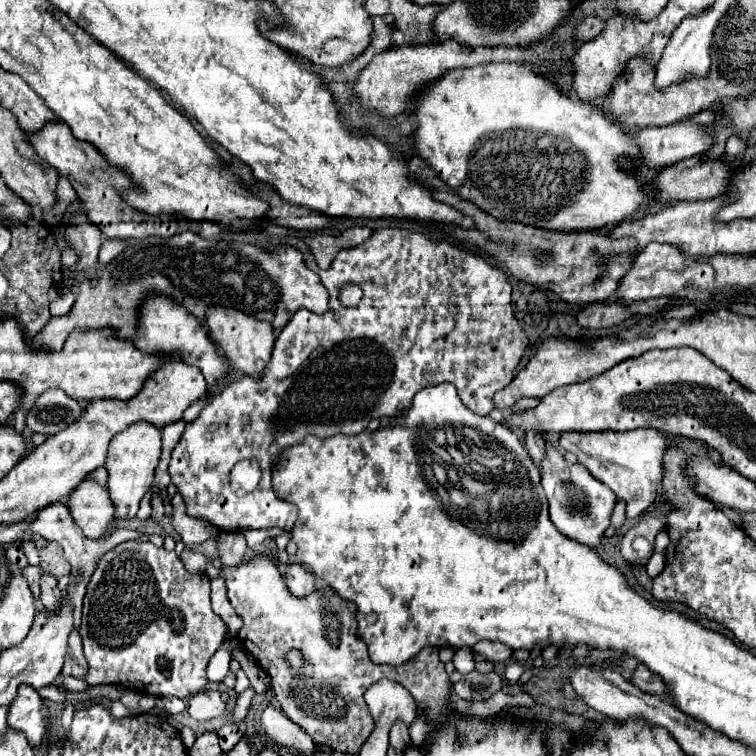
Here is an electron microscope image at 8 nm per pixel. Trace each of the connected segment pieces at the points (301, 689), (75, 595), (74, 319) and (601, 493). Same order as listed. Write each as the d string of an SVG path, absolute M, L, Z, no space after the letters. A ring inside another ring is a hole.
M264 553L236 567L222 565L222 577L226 579L232 607L244 619L244 627L238 633L242 647L270 675L272 689L286 717L302 727L316 745L328 743L334 751L358 755L358 749L374 731L374 717L364 701L364 693L382 677L404 685L418 705L436 715L436 729L442 727L440 723L444 723L446 717L452 683L444 671L444 663L438 659L436 647L424 647L400 667L372 663L366 643L356 635L352 603L338 597L328 585L306 597L290 595L278 567ZM292 649L298 649L304 659L304 667L298 675L286 665L286 653Z
M52 503L52 505L40 509L38 515L36 515L36 519L34 519L32 525L30 525L30 531L42 535L42 537L48 539L48 541L56 541L56 543L60 543L60 545L64 547L64 557L66 557L66 559L70 561L70 565L72 565L72 575L70 575L72 585L68 587L68 597L70 597L72 603L74 603L74 621L76 621L76 625L80 623L82 597L84 597L84 591L86 591L86 583L88 583L88 579L92 577L92 571L96 569L98 557L104 555L106 551L110 551L112 547L116 547L116 545L122 543L122 541L133 539L138 540L140 535L140 531L132 531L132 529L116 529L114 535L110 535L110 539L108 539L106 543L102 543L102 541L96 543L96 541L88 539L88 537L80 531L80 527L76 527L76 523L74 523L72 515L68 515L68 507L66 507L64 503Z
M182 231L170 239L160 239L160 237L146 237L142 241L136 241L128 249L124 249L112 263L108 263L102 269L102 277L96 287L90 283L80 283L78 285L78 299L68 315L54 317L48 327L32 339L34 347L48 347L48 349L60 349L64 341L68 339L70 331L74 329L104 329L110 327L110 319L114 315L134 315L138 311L140 301L148 291L160 291L164 295L172 295L180 305L184 305L192 315L198 319L204 319L204 311L210 305L224 305L224 307L236 307L242 309L244 313L270 321L272 325L276 323L276 331L282 331L282 327L290 321L290 311L292 315L306 307L312 313L326 313L328 311L328 291L320 283L320 277L310 271L302 259L302 253L296 251L294 247L280 247L272 253L266 253L264 249L248 243L238 243L238 241L222 241L222 239L202 239L194 231Z
M546 445L546 453L542 459L542 487L546 491L550 503L550 519L552 523L568 537L576 539L588 547L602 547L604 531L610 525L610 515L614 509L612 491L604 487L604 483L596 481L592 473L576 463L568 465L560 449Z

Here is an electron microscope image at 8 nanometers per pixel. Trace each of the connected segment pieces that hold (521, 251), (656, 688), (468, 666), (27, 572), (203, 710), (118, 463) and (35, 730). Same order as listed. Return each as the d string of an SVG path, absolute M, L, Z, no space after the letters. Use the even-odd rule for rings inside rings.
M436 191L434 197L444 201L458 211L466 213L474 219L476 229L464 231L458 227L442 227L442 231L450 233L456 241L474 245L492 255L496 265L508 267L508 271L536 287L544 287L556 295L560 295L568 303L600 303L614 295L620 285L620 279L632 269L636 259L636 241L634 239L608 239L606 235L594 231L578 231L578 233L562 233L562 231L546 231L524 223L514 221L498 221L492 215L478 209L474 203L462 199L456 193ZM536 253L550 253L548 261L538 261Z
M642 663L634 669L634 685L652 693L652 695L664 695L666 693L666 683L660 679L660 675L650 671Z
M460 647L460 649L456 649L452 663L454 663L454 667L462 675L466 675L468 671L472 671L472 663L474 663L474 651L472 651L472 647Z
M30 565L30 567L24 567L22 573L24 573L26 581L28 581L28 587L30 587L34 599L38 599L38 597L40 597L40 587L38 587L38 581L40 581L40 569Z
M204 689L188 699L186 711L194 719L216 719L226 715L226 703L220 699L220 693L216 689Z
M134 423L132 427L116 435L116 439L112 439L106 455L106 471L116 521L124 517L136 517L142 497L152 487L154 471L160 461L160 449L162 449L162 431L156 431L156 427L148 427L148 423Z
M26 683L20 685L16 699L8 707L8 725L22 731L30 745L38 747L46 731L46 705L38 691Z

